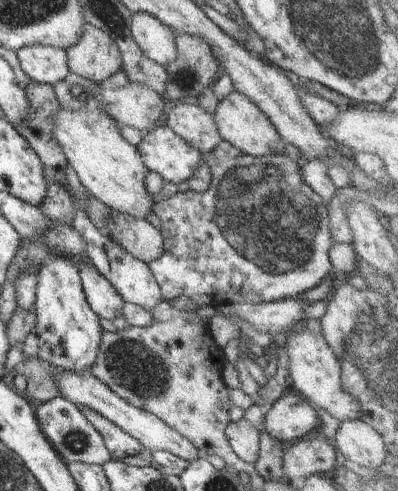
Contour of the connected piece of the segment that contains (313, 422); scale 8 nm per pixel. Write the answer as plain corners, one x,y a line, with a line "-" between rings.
288,390
288,396
282,396
265,414
261,427
276,440
290,442
318,430
323,426
322,419
306,399

